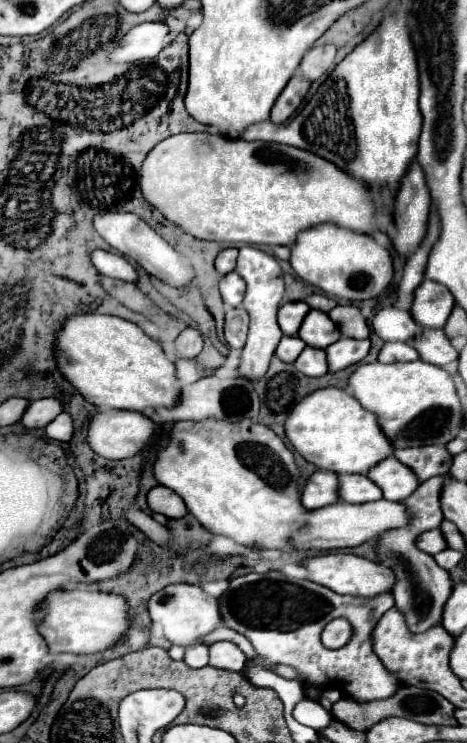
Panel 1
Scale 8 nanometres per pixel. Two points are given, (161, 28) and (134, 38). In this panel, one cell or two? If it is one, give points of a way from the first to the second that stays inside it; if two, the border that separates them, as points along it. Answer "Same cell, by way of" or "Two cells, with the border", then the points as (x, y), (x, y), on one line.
Same cell, by way of (147, 34)

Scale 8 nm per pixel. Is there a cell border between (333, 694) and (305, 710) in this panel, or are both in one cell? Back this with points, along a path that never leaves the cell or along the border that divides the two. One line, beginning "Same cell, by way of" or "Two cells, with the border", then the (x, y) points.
Two cells, with the border (318, 700), (323, 705), (323, 707), (325, 707), (326, 711), (328, 711), (328, 713), (330, 713), (330, 715), (333, 716)

